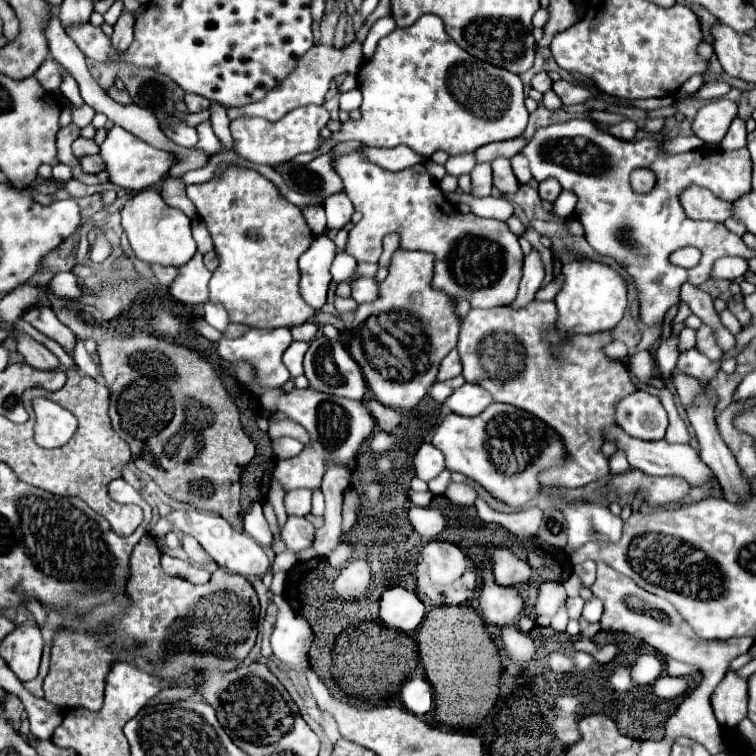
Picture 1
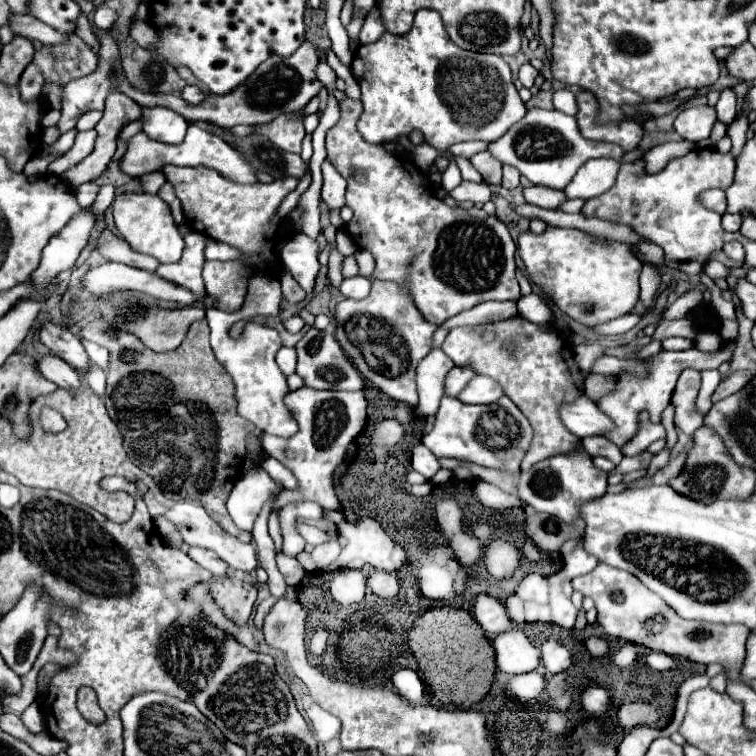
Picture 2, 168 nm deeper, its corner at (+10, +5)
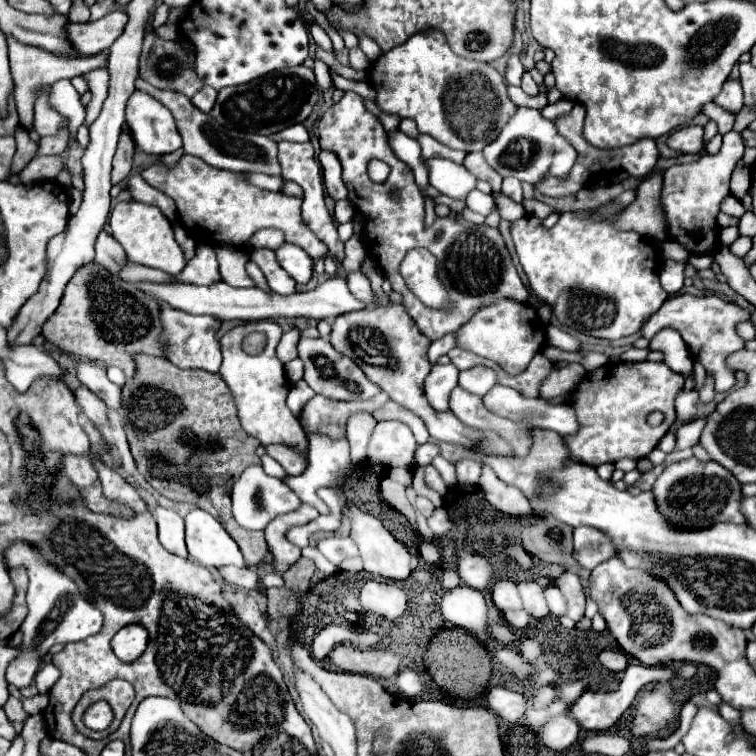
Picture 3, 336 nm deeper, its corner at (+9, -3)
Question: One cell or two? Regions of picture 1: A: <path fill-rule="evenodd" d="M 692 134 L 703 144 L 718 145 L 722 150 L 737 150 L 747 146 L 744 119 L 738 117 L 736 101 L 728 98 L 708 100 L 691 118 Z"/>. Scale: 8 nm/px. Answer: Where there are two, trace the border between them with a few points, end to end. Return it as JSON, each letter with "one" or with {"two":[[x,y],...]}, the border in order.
{"A":{"two":[[737,116],[730,122],[726,133],[718,144]]}}

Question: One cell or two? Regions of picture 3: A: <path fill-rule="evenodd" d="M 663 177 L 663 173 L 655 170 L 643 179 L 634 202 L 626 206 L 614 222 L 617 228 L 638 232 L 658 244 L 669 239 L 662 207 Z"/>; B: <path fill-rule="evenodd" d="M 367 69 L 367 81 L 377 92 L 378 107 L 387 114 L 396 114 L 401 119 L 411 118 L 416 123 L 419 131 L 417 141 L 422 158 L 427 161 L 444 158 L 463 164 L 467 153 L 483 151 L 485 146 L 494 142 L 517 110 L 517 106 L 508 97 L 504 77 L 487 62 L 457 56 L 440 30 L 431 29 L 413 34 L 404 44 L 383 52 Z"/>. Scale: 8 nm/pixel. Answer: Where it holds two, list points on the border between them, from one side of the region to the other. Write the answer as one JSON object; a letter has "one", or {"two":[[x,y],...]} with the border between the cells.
{"A":"one","B":{"two":[[419,134],[427,133],[453,149],[467,152]]}}

